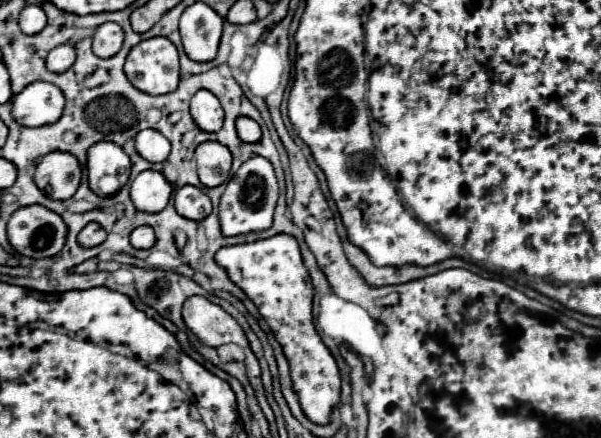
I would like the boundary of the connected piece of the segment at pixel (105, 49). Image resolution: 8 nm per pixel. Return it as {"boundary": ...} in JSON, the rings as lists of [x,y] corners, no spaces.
{"boundary":[[[104,23],[94,33],[92,51],[98,57],[108,59],[108,57],[112,57],[112,55],[116,55],[120,51],[122,41],[124,41],[124,31],[120,29],[120,25],[116,25],[116,23]]]}

